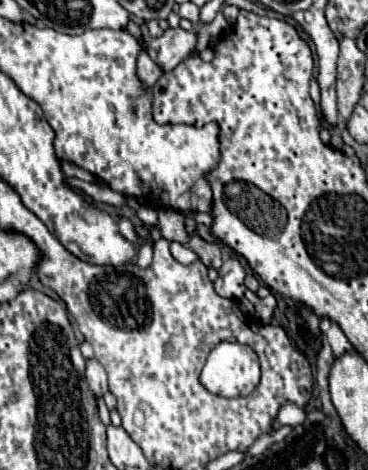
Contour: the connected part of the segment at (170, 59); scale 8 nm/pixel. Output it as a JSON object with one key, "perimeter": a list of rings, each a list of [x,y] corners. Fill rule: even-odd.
{"perimeter":[[[146,23],[140,25],[140,29],[148,55],[164,73],[170,73],[180,61],[184,61],[196,45],[194,31],[184,31],[178,27],[164,31],[162,37],[150,37]]]}

